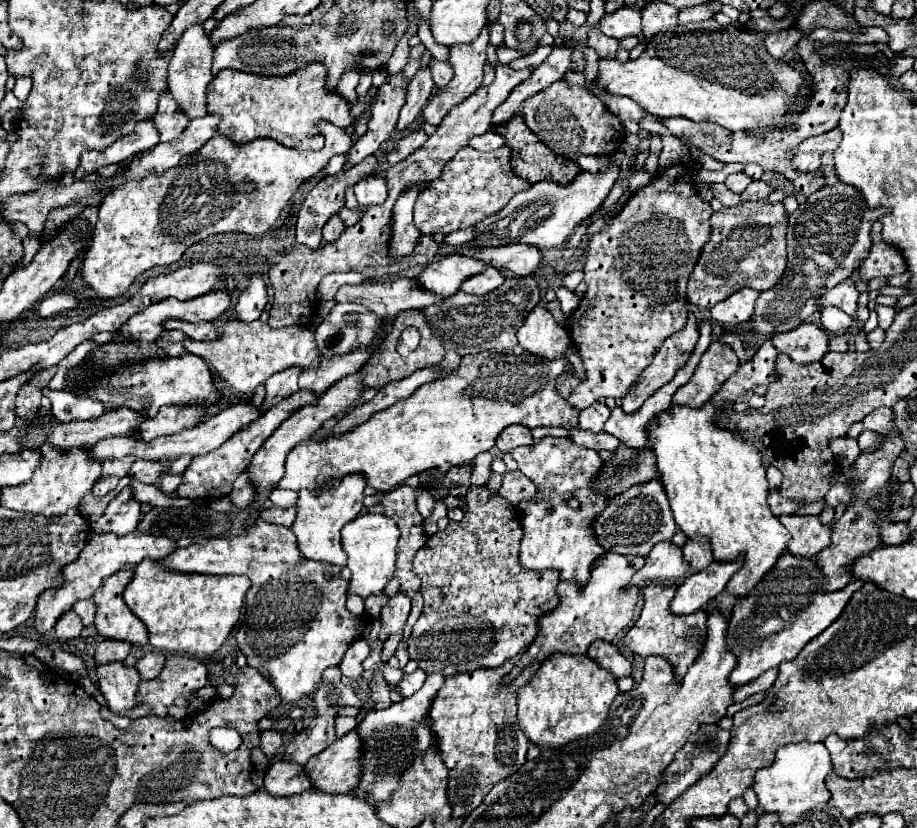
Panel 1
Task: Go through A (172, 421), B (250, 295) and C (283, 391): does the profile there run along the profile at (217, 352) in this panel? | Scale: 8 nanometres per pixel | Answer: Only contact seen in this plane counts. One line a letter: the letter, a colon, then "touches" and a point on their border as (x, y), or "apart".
A: apart
B: touches (244, 322)
C: touches (283, 370)

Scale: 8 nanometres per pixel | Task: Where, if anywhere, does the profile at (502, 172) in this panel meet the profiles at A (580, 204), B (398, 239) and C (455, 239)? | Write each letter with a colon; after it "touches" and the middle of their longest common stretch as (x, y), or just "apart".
A: touches (504, 205)
B: touches (413, 211)
C: touches (458, 229)

